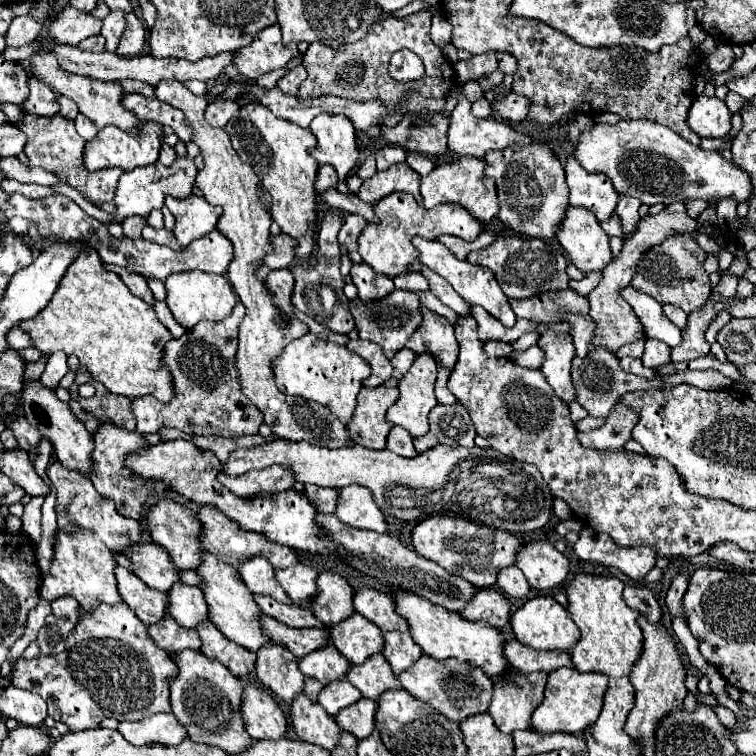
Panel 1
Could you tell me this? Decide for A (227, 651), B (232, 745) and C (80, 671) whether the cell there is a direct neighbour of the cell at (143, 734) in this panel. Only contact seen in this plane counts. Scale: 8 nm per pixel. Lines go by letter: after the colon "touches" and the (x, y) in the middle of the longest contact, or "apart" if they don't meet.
A: apart
B: touches (180, 723)
C: touches (145, 717)

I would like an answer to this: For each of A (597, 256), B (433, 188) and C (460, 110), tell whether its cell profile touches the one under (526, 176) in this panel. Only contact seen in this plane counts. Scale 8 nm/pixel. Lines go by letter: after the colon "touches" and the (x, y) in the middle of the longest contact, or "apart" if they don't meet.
A: touches (561, 223)
B: touches (494, 183)
C: touches (512, 146)

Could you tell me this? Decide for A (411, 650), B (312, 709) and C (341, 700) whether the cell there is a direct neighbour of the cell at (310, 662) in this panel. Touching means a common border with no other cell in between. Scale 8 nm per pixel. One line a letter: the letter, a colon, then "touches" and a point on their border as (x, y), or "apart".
A: apart
B: apart
C: touches (334, 679)

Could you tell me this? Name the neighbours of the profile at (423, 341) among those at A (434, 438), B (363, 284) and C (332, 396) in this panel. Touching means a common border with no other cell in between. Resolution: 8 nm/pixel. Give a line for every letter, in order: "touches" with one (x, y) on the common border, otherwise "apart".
A: touches (447, 404)
B: apart
C: apart

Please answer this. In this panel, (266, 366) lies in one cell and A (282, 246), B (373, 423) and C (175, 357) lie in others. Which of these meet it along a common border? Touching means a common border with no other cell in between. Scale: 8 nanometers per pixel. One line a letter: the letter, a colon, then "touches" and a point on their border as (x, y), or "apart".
A: touches (271, 251)
B: touches (347, 431)
C: touches (236, 366)

